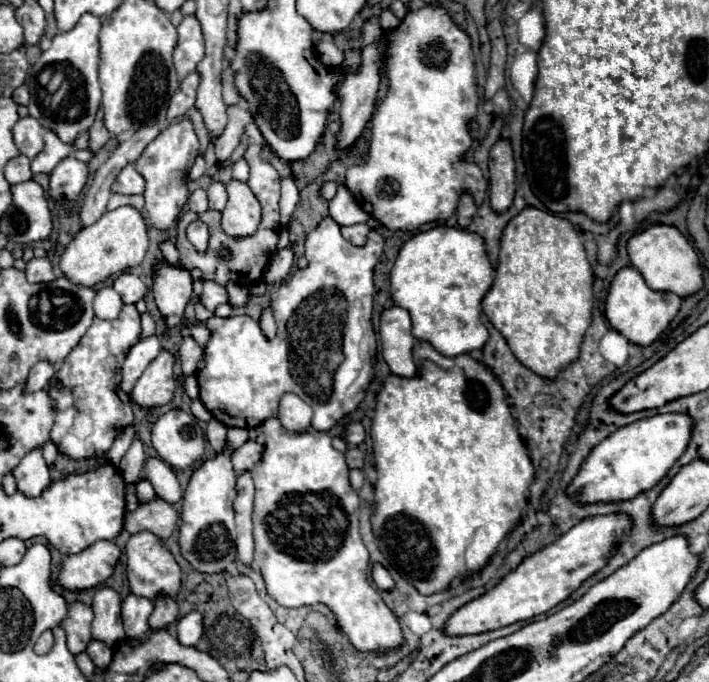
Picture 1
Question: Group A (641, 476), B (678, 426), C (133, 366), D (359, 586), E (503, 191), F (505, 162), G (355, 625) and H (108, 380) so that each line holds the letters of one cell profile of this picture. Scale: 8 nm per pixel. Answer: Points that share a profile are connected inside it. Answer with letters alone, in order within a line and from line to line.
A B
C
D G
E F
H

